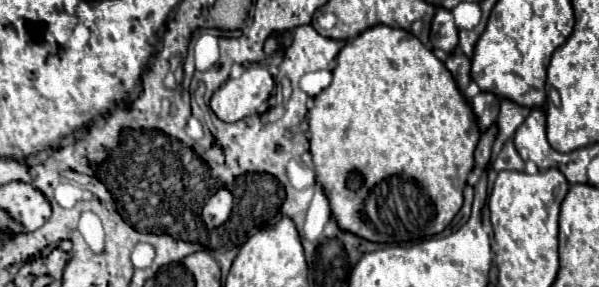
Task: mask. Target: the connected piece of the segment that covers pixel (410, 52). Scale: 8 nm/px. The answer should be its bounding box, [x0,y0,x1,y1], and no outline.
[309,24,479,244]

